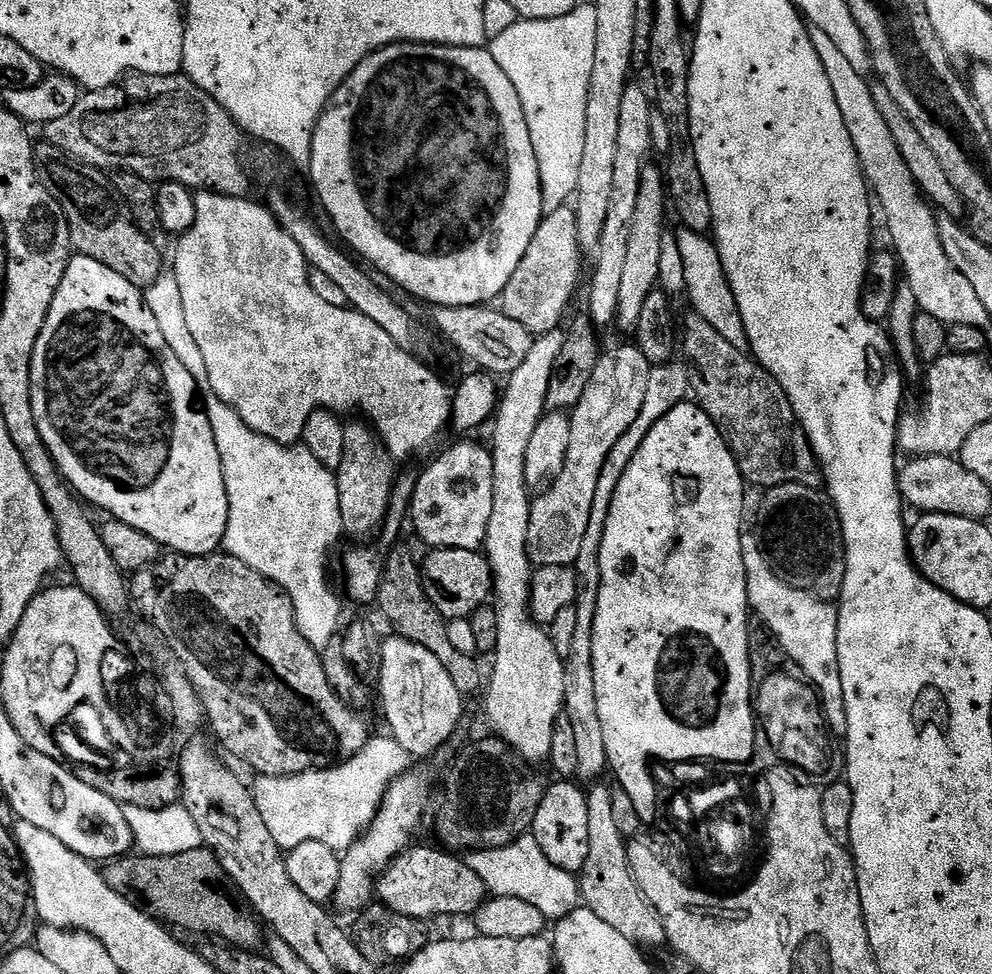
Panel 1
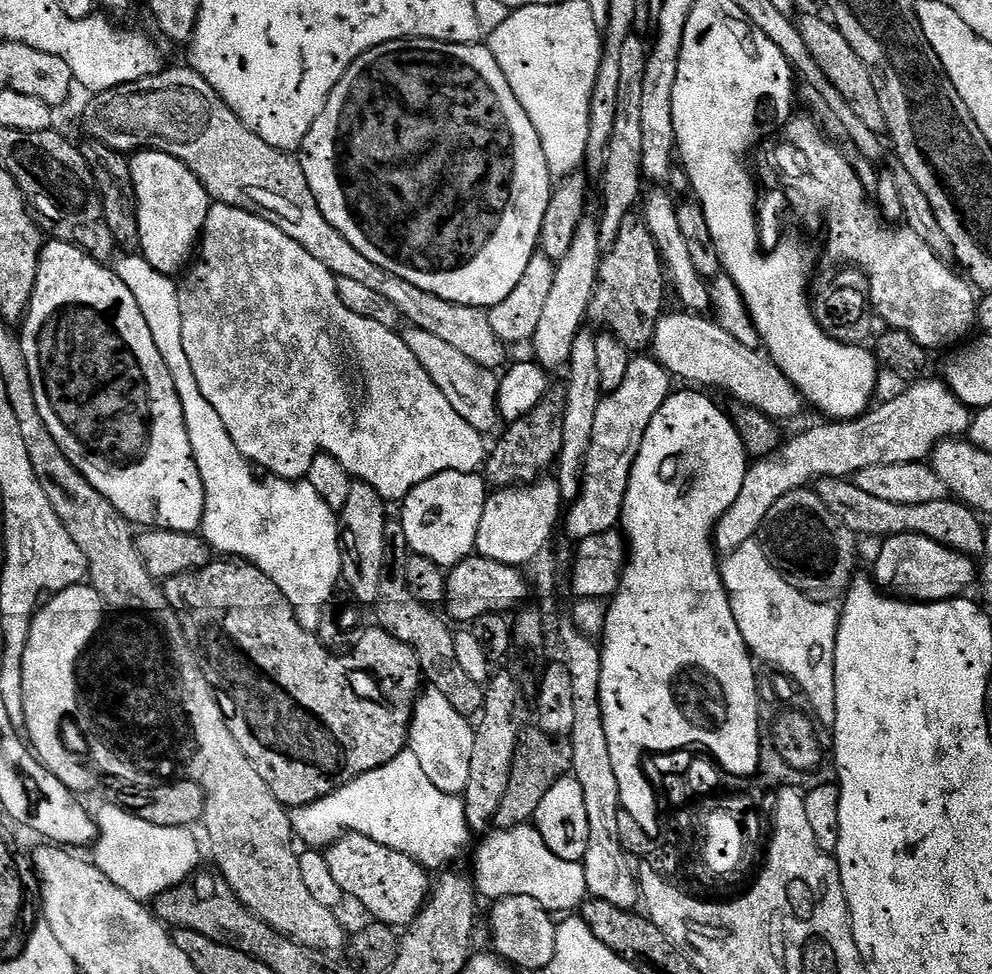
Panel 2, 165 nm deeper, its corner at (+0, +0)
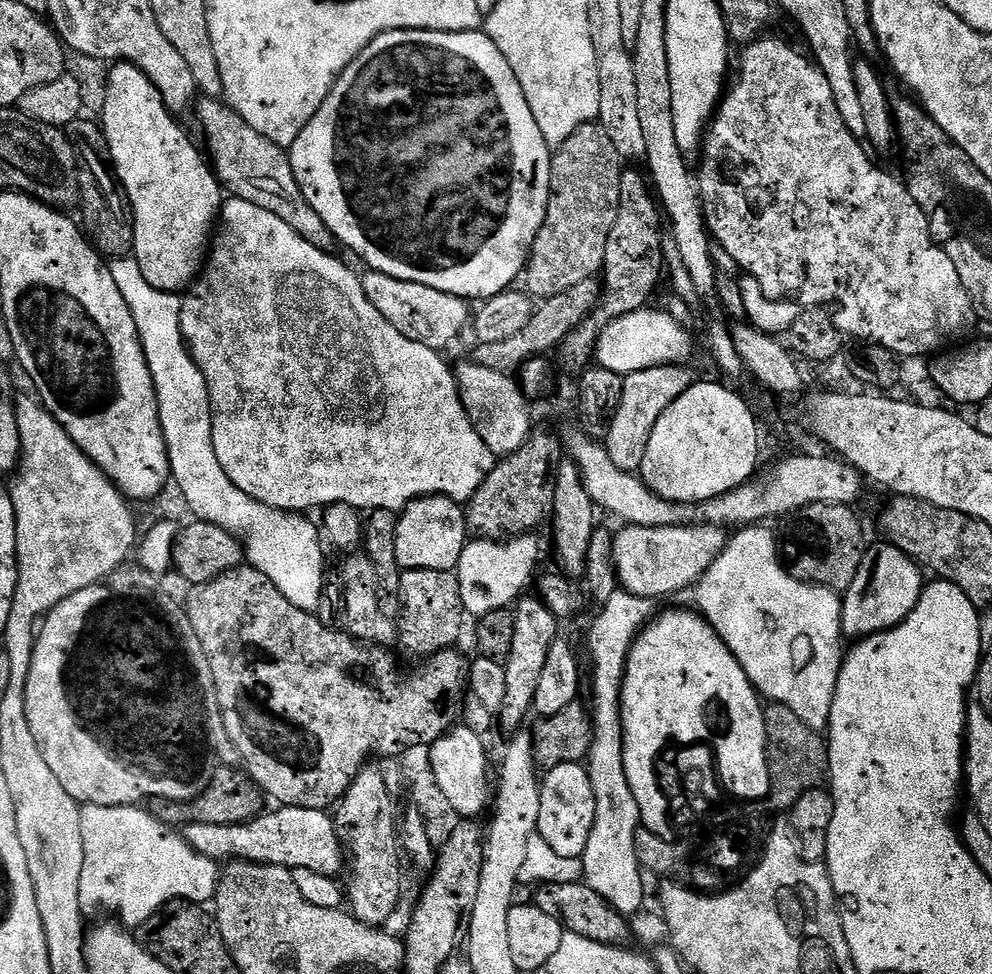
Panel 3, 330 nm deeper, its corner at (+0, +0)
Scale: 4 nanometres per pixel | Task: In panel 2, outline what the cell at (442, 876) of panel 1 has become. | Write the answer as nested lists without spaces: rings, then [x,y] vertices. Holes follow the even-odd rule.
[[[345,832],[328,845],[326,857],[334,882],[338,882],[345,896],[358,898],[373,921],[389,926],[407,926],[428,900],[429,869],[398,850],[390,850],[390,846],[382,846],[382,842],[374,842],[374,838]]]

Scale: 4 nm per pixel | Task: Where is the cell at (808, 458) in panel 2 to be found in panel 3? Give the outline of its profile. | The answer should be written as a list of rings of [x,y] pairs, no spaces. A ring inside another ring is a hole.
[[[624,526],[621,527],[621,532],[615,533],[612,541],[612,557],[616,563],[616,579],[619,587],[623,591],[634,594],[635,596],[643,596],[645,598],[651,598],[651,596],[668,596],[671,592],[680,592],[688,583],[691,585],[693,581],[697,579],[701,574],[707,572],[709,566],[712,565],[714,559],[714,547],[712,548],[712,536],[707,527],[704,526],[669,526],[666,528],[638,528],[635,526]]]

